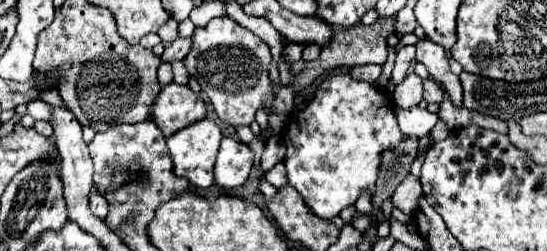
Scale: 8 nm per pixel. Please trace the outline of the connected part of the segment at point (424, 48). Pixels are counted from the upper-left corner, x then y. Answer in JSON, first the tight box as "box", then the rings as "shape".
{"box":[417,37,463,105],"shape":[[[423,37],[417,41],[417,61],[421,61],[429,69],[433,79],[445,85],[451,101],[455,105],[461,105],[461,99],[463,99],[461,83],[459,83],[459,77],[453,75],[449,69],[449,59],[445,55],[445,49],[433,43],[429,37]]]}

